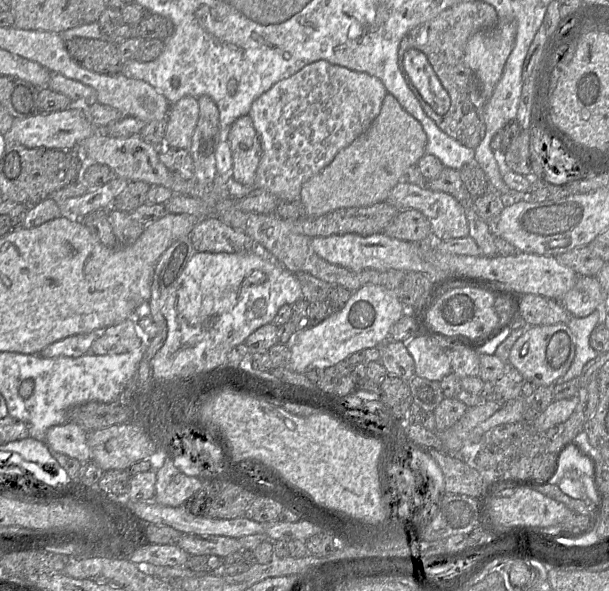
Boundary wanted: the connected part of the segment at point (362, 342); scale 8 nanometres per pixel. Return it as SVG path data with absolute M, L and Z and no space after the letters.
M365 285L353 291L346 305L340 310L332 310L330 315L316 326L310 326L296 334L290 345L290 359L285 366L297 373L307 370L323 369L335 366L346 361L355 352L365 351L368 348L382 346L388 339L393 325L411 310L403 305L400 299L390 290L377 285Z

